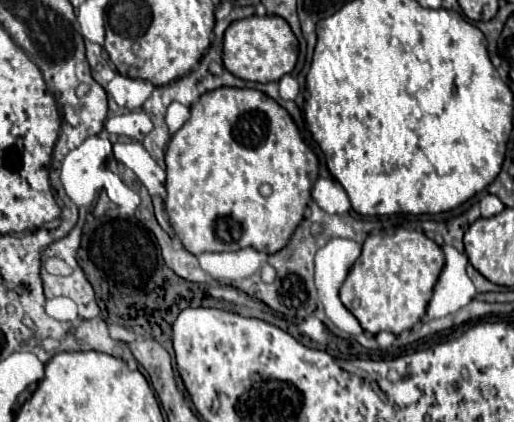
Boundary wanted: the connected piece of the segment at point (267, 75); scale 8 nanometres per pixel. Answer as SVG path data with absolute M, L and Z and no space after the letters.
M250 16L250 18L242 18L242 20L234 20L228 30L224 32L224 66L228 72L232 72L234 76L242 78L242 80L250 80L250 82L278 82L284 74L290 74L294 64L298 58L298 40L294 36L294 32L290 30L288 22L284 18L278 16Z

